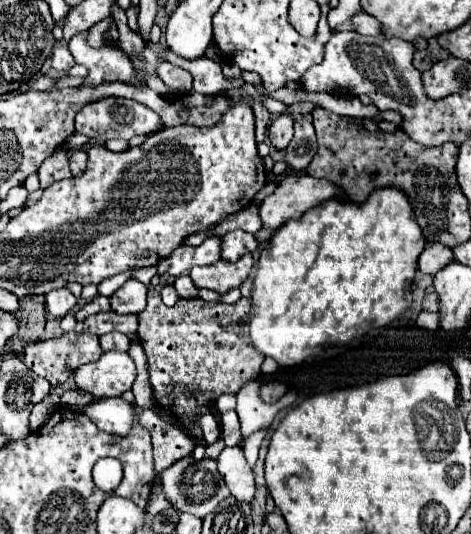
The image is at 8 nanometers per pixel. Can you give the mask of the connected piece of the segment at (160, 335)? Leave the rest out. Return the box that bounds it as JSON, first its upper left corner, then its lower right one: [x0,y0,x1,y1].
[138,288,264,440]

